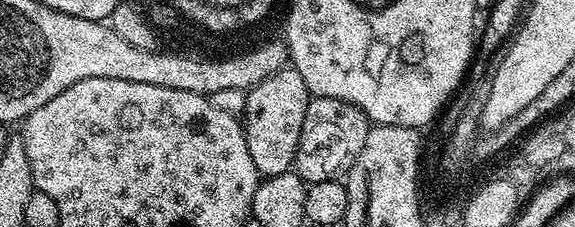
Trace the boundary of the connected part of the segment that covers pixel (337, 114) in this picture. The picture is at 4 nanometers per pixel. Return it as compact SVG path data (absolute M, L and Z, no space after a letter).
M312 97L306 107L306 120L302 123L302 135L296 152L295 173L308 185L333 180L336 173L347 170L359 155L366 141L370 122L367 115L354 103L338 98Z

